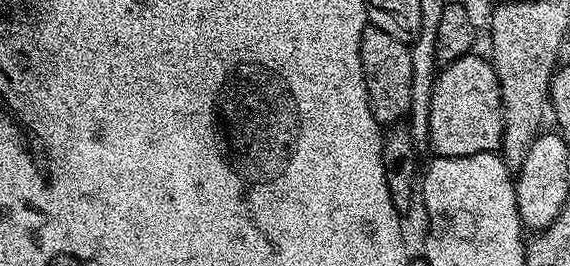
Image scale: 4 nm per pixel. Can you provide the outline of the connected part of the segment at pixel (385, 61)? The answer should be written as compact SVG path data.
M371 23L360 31L360 74L366 79L370 111L381 127L391 127L409 116L411 107L411 48Z

